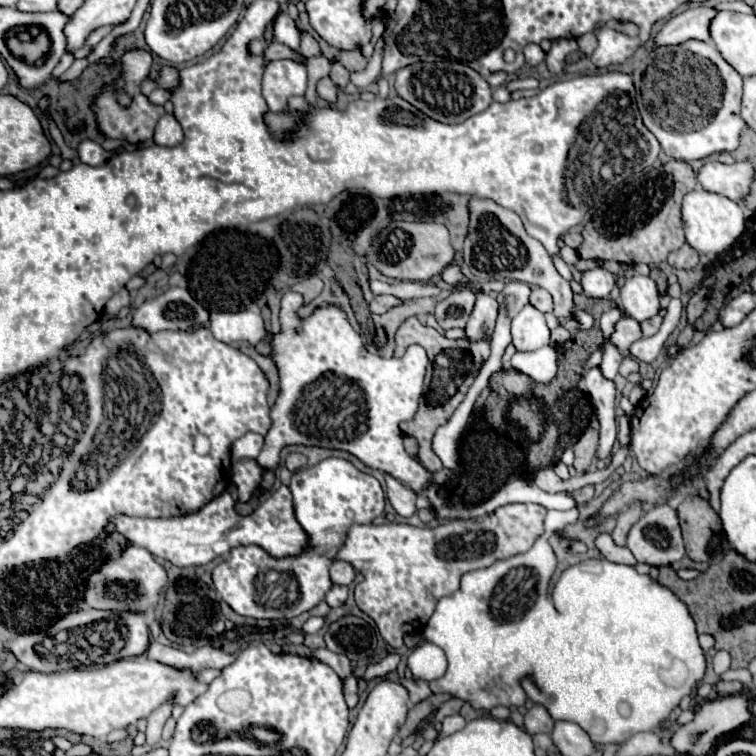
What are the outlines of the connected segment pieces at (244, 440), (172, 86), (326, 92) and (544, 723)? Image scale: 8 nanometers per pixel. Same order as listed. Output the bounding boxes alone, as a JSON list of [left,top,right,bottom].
[[232,432,264,462],[158,66,180,92],[318,78,338,104],[524,704,554,734]]

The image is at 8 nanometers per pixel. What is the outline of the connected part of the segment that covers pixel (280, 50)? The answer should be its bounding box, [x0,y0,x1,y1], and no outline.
[264,42,304,62]

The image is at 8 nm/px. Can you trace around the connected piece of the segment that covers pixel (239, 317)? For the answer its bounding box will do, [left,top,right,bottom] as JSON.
[208,308,266,344]

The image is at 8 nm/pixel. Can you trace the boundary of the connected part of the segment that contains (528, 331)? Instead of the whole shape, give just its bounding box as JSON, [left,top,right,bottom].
[512,304,550,350]

